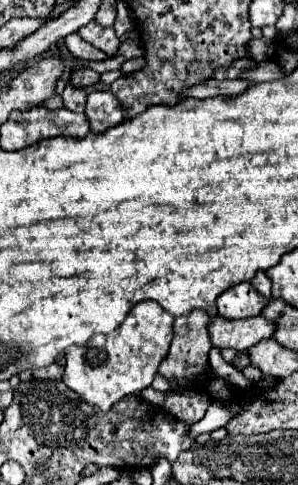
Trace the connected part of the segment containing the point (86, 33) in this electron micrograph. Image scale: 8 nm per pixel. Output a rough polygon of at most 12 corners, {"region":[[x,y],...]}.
{"region":[[94,20],[78,34],[92,46],[116,56],[120,40],[112,26]]}

